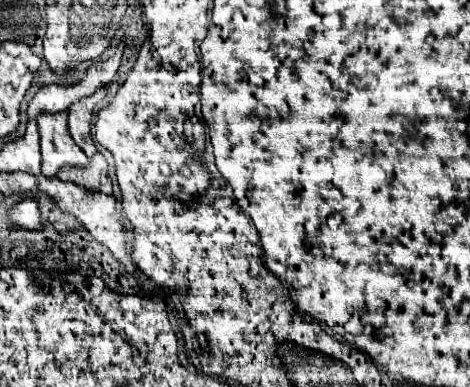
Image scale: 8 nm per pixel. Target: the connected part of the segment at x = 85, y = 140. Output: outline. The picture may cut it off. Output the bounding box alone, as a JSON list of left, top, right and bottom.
[69,90,105,158]

